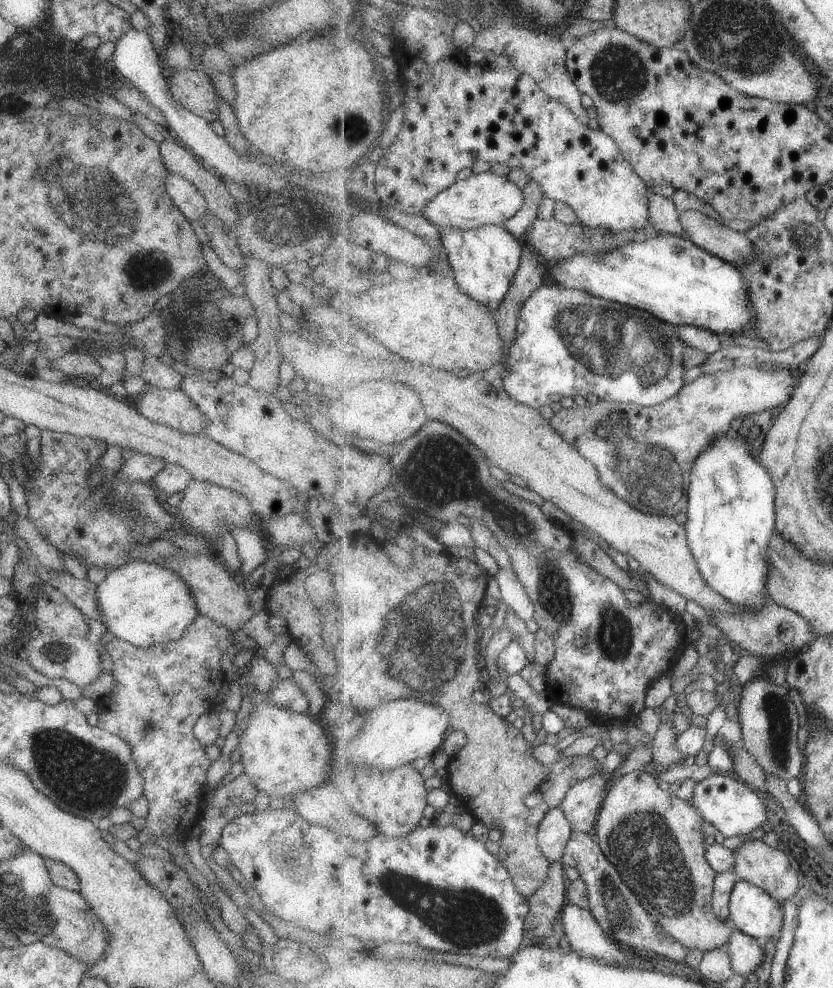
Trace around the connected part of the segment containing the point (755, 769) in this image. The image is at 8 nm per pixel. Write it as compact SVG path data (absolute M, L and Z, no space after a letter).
M715 734L713 743L721 746L734 761L735 775L755 790L767 792L767 773L757 759L746 749L742 739L729 743L721 734Z

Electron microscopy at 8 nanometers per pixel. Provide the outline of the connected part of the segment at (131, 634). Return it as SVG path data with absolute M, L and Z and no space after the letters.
M145 561L127 562L106 572L104 580L96 585L96 590L96 600L106 629L115 639L125 640L137 648L175 642L198 615L195 600L187 584L165 564Z

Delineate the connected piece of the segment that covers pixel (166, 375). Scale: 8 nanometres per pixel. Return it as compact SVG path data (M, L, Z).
M143 351L143 364L141 364L141 378L149 388L177 390L181 386L182 376L169 365L162 364L157 357Z

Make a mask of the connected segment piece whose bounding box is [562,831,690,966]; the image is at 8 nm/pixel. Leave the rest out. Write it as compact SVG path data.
M574 832L569 839L562 862L565 866L576 868L588 886L591 906L588 908L601 924L601 928L611 934L619 944L625 944L625 922L627 922L627 944L637 950L647 950L659 956L669 958L669 961L679 966L686 965L689 949L679 940L669 936L651 912L641 904L639 897L629 888L624 876L618 868L605 856L593 833Z

